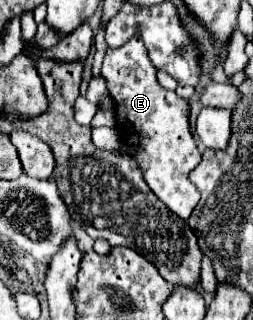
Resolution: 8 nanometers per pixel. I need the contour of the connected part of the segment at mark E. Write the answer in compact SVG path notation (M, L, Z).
M132 38L132 42L126 42L120 48L110 48L104 58L102 76L108 80L108 90L116 102L116 128L120 136L136 148L136 162L142 168L144 180L174 214L188 220L200 200L198 190L188 182L188 174L202 158L190 132L188 102L176 96L176 92L160 88L156 68L152 66L140 38Z

